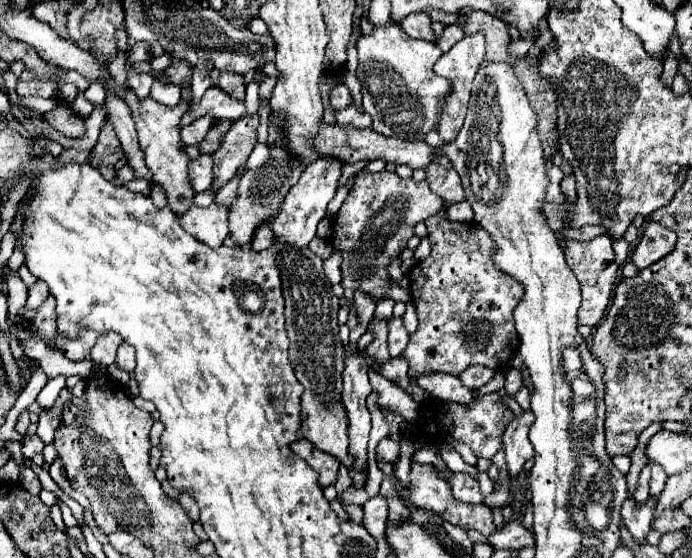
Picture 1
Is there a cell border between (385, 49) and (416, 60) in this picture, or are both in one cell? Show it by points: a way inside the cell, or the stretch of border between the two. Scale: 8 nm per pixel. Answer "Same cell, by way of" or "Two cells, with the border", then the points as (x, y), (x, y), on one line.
Same cell, by way of (400, 55)

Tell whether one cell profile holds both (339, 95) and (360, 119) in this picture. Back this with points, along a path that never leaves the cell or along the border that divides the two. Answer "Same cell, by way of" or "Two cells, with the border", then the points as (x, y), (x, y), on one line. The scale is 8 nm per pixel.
Two cells, with the border (338, 111), (347, 108), (353, 102)

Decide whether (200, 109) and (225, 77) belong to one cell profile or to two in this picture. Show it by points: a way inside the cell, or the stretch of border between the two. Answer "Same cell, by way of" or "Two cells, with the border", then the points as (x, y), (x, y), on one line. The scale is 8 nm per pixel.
Two cells, with the border (218, 85), (220, 88), (222, 88), (222, 90), (229, 92), (229, 95), (235, 96), (237, 99), (245, 99)

